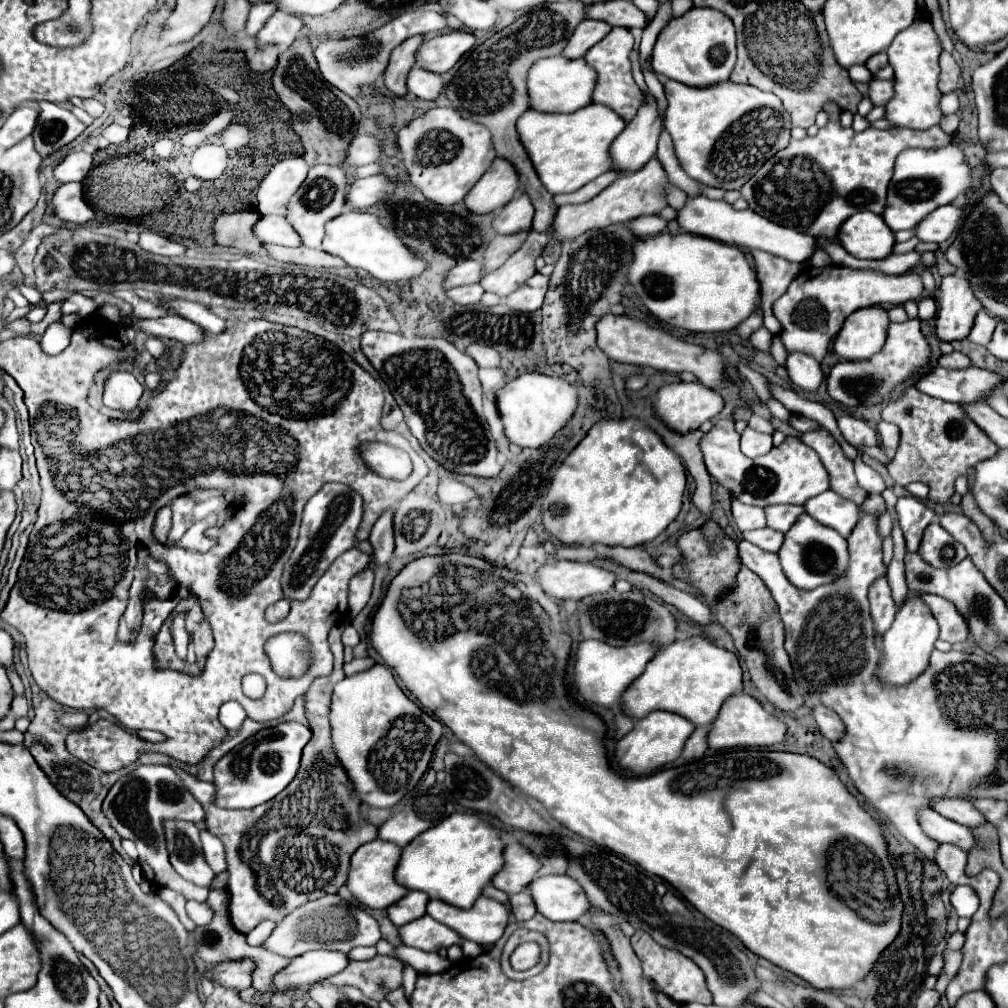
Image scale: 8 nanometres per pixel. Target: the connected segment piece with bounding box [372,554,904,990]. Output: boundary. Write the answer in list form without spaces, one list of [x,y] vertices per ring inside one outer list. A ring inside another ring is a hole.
[[[442,554],[442,556],[424,556],[420,560],[410,562],[392,582],[388,594],[384,596],[378,612],[372,622],[372,644],[376,652],[384,658],[388,666],[396,670],[396,674],[404,680],[408,690],[422,702],[422,707],[430,712],[441,723],[448,726],[460,742],[470,746],[474,754],[486,762],[494,772],[498,772],[506,782],[510,782],[520,792],[536,798],[544,804],[554,820],[558,820],[568,830],[596,842],[596,845],[608,848],[612,852],[622,854],[622,858],[640,864],[646,872],[660,876],[670,882],[700,914],[718,924],[720,928],[734,934],[748,950],[766,958],[768,962],[788,970],[814,988],[820,990],[848,990],[854,988],[856,982],[864,980],[880,954],[896,940],[902,926],[904,904],[900,898],[896,872],[890,864],[888,842],[882,830],[882,824],[874,820],[858,800],[846,790],[846,786],[838,780],[836,772],[822,764],[820,760],[806,754],[790,754],[790,752],[766,752],[766,750],[730,750],[704,756],[700,760],[668,768],[656,772],[652,776],[642,778],[624,778],[618,776],[604,752],[604,732],[606,726],[596,714],[582,710],[574,700],[568,698],[564,688],[564,670],[570,652],[570,636],[554,630],[550,622],[546,622],[546,614],[538,602],[524,596],[522,588],[516,584],[516,574],[508,568],[494,566],[486,560],[478,560],[464,554]]]

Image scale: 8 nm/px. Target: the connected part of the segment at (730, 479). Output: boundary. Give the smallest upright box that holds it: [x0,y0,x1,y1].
[700,420,828,508]

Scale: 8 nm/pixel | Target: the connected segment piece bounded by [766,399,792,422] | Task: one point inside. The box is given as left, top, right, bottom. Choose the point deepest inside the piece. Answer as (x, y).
(777, 409)

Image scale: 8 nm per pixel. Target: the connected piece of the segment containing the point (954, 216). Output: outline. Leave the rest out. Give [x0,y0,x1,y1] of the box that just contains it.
[914,206,962,242]

